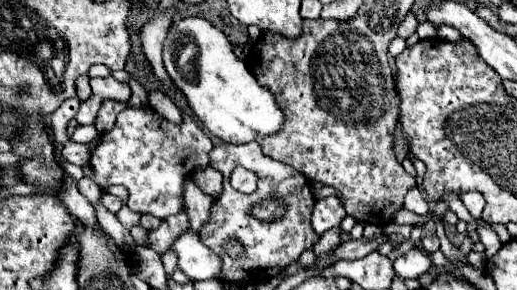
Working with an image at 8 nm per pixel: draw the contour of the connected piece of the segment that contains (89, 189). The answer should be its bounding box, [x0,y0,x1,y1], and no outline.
[78,177,102,205]

